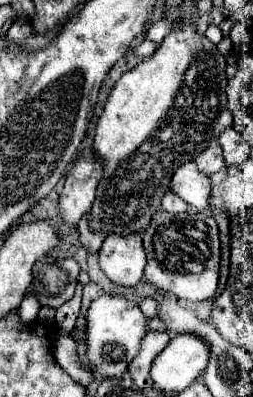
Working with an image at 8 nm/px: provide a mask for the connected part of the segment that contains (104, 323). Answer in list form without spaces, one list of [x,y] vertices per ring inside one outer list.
[[[101,295],[89,305],[85,321],[85,355],[81,357],[81,363],[101,379],[121,379],[127,371],[127,365],[139,351],[141,337],[147,331],[147,317],[141,313],[135,301],[127,301],[125,297]]]

